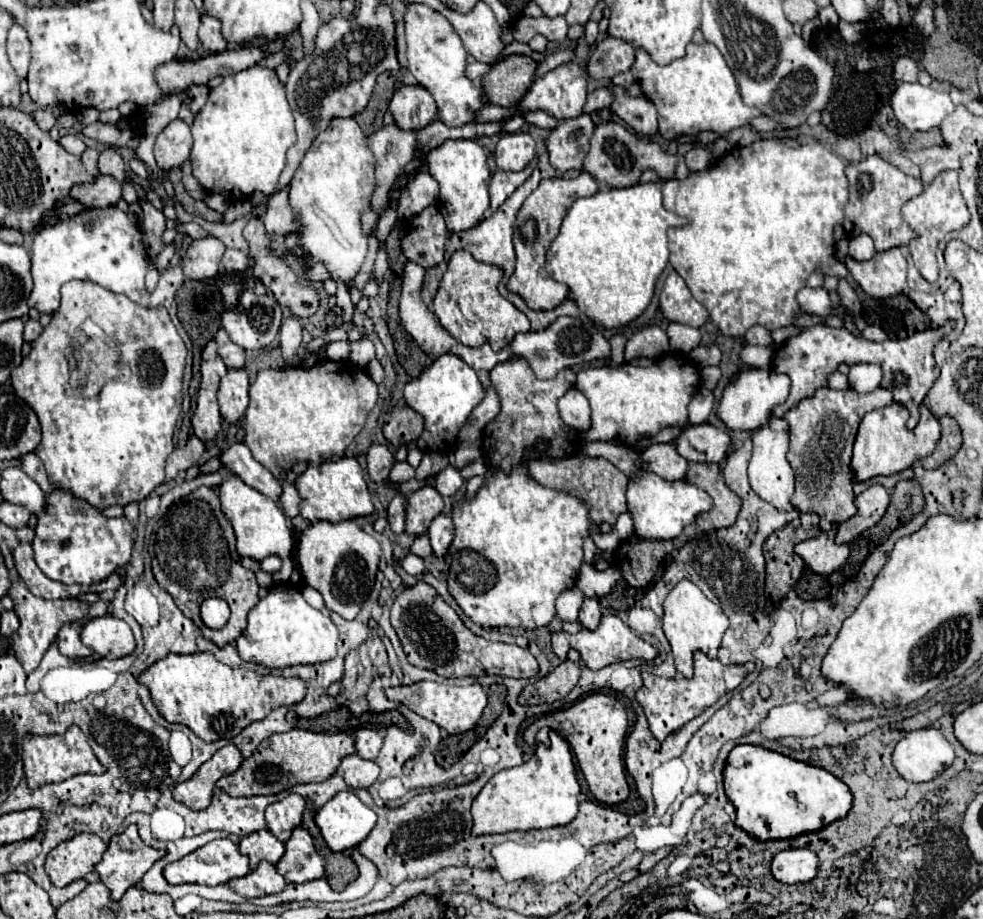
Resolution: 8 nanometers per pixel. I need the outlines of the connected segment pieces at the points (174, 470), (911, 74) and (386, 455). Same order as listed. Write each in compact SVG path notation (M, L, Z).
M194 435L188 439L188 443L184 447L176 447L170 453L170 457L166 459L166 479L164 479L164 483L170 483L172 479L176 479L178 471L186 471L188 467L196 465L202 453L204 453L204 443Z
M900 57L894 63L894 79L896 81L908 81L908 83L918 81L918 65L910 57Z
M372 445L366 455L366 461L368 461L370 479L374 483L384 483L394 465L394 453L390 445Z

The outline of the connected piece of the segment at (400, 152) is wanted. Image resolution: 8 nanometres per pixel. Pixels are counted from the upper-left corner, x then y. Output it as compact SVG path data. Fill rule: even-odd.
M388 125L388 127L382 127L382 129L374 131L368 137L368 145L370 145L370 149L376 157L376 191L374 191L374 197L372 197L372 207L376 209L376 215L382 217L382 213L388 207L388 191L390 191L394 179L414 159L416 131L404 131L404 129L398 129L396 125Z

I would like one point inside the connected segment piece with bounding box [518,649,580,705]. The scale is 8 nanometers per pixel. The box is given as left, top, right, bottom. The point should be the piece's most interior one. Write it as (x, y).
(559, 682)

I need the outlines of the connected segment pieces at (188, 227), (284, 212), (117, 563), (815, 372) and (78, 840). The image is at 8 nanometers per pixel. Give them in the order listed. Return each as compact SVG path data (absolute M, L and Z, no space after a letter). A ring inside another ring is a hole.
M186 223L186 224L181 224L178 225L174 231L173 229L169 230L166 229L163 236L162 236L162 240L164 242L164 244L168 241L171 242L174 239L174 236L179 233L188 233L188 235L190 235L190 237L192 237L192 239L202 239L204 237L208 236L208 233L202 229L202 227L200 227L200 225L198 225L198 223ZM168 231L169 232L169 236L168 236Z
M282 189L274 193L266 203L264 203L264 213L262 213L262 223L266 231L286 235L296 229L296 213L288 205L288 189Z
M54 489L46 501L44 511L38 515L38 525L36 525L36 537L34 537L34 555L38 567L54 581L62 583L80 583L80 585L92 585L102 579L106 579L110 573L114 573L118 567L124 567L130 561L132 555L132 533L134 527L126 517L118 519L108 519L104 517L98 509L88 505L86 501L74 497L70 491L64 489Z
M950 320L938 329L918 331L906 339L886 339L886 341L868 341L862 337L854 337L846 329L832 329L828 325L814 325L804 329L800 335L792 337L782 345L772 359L772 369L776 373L786 373L792 379L792 389L786 403L774 409L776 417L782 417L790 407L794 407L800 399L814 393L814 389L826 385L826 377L836 371L840 363L880 363L882 367L882 387L890 389L894 395L894 403L904 405L910 411L910 419L906 421L908 429L914 429L918 423L918 405L924 401L928 389L936 381L940 369L936 367L934 347L938 341L947 336L955 322Z
M78 833L76 837L54 847L46 857L46 873L56 887L64 887L86 873L102 859L106 843L92 833Z

